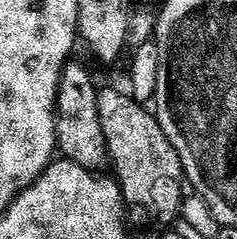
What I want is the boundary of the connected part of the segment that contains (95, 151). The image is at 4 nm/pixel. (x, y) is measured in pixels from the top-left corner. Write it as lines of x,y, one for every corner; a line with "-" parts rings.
75,62
67,63
66,68
62,72
62,77
60,78
60,86
58,87
58,146
57,151
59,153
62,152
67,161
72,164
79,164
82,168
86,168
89,172
98,174
103,170
102,167
107,167
108,161
110,159
110,151
108,150
108,146
106,145
106,139
104,138
104,130
100,126
100,106
98,105
98,93
100,91
99,85
94,85
92,81
90,81
90,72
85,68
82,64
74,64

